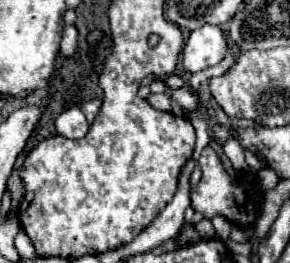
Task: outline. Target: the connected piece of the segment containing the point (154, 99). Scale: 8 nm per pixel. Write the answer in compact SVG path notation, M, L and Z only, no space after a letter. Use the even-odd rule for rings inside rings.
M160 93L160 95L150 95L148 97L148 103L158 109L158 111L170 111L170 97L166 93Z

